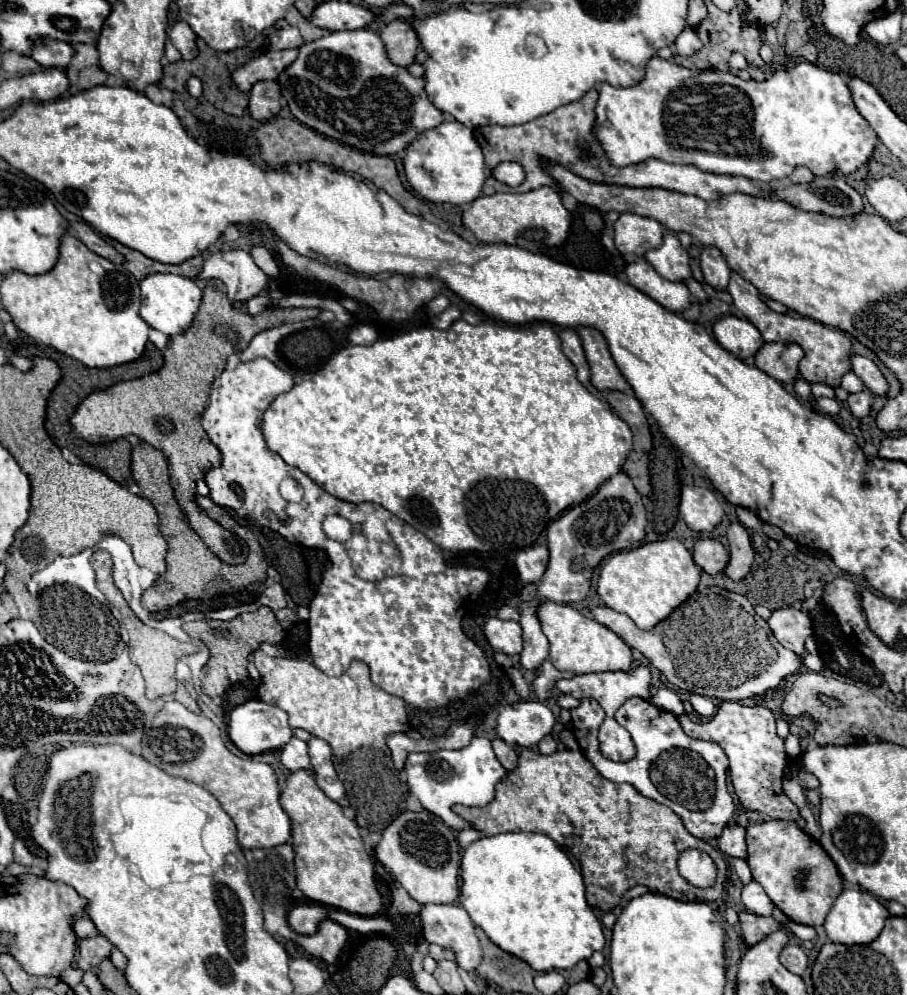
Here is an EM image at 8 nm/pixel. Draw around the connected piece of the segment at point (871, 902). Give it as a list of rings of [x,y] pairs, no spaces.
[[[845,888],[837,896],[837,900],[833,902],[833,908],[827,914],[823,928],[825,928],[825,934],[829,936],[831,942],[839,942],[839,944],[845,944],[845,946],[869,944],[883,930],[883,922],[885,922],[887,916],[889,916],[887,908],[871,892],[861,890],[861,888]]]

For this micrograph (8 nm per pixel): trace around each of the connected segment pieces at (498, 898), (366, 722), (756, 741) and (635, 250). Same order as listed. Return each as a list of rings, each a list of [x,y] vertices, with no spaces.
[[[505,832],[475,840],[463,852],[461,878],[463,886],[459,904],[469,912],[473,924],[479,926],[493,944],[525,960],[537,972],[571,970],[579,960],[589,960],[595,950],[603,950],[605,946],[601,922],[585,898],[585,882],[579,862],[545,834]]]
[[[261,650],[253,652],[251,662],[261,672],[258,697],[283,708],[289,714],[291,728],[303,728],[331,744],[335,770],[347,788],[351,806],[357,810],[357,824],[383,832],[399,810],[403,812],[409,796],[403,772],[393,768],[391,752],[385,744],[387,734],[407,730],[405,702],[375,686],[369,678],[369,666],[359,660],[339,678],[323,674],[305,659],[271,658]]]
[[[721,702],[717,714],[709,722],[693,722],[687,714],[679,716],[685,734],[701,740],[717,742],[728,758],[728,776],[735,794],[747,810],[765,812],[771,818],[797,820],[799,808],[783,792],[787,768],[785,740],[775,732],[775,716],[765,706],[745,706],[739,702]]]
[[[623,212],[613,224],[615,246],[621,254],[643,256],[647,250],[653,250],[661,244],[663,226],[653,220],[639,216],[635,212]]]

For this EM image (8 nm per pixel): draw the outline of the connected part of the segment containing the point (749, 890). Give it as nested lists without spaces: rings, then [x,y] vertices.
[[[751,880],[749,884],[743,886],[741,900],[743,900],[745,908],[757,916],[771,916],[773,914],[773,908],[775,908],[773,902],[769,900],[765,890],[755,880]]]

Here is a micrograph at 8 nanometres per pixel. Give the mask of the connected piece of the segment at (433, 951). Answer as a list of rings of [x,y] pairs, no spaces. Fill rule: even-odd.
[[[429,944],[429,956],[433,958],[433,960],[443,960],[443,958],[447,958],[447,960],[455,960],[455,954],[451,952],[451,950],[447,950],[447,948],[441,948],[441,946],[437,946],[437,944]]]

